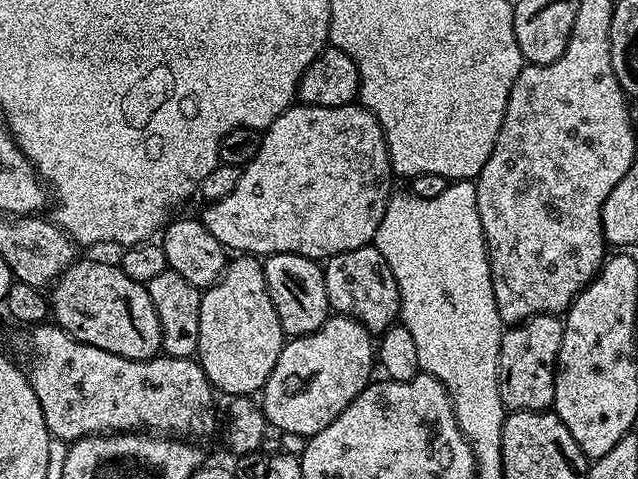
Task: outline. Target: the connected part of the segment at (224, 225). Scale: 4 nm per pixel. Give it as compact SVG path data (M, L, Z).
M354 102L347 106L311 106L310 104L294 103L275 122L271 122L269 128L264 129L261 137L261 145L250 164L244 165L239 178L239 186L227 194L227 198L215 200L204 205L205 213L199 216L202 224L219 238L219 242L226 250L233 254L248 254L258 258L273 256L276 252L287 254L303 254L303 258L311 258L318 262L324 262L335 254L343 254L347 250L359 250L363 246L372 244L375 238L375 230L379 230L379 222L383 222L383 214L387 210L387 202L391 195L395 173L389 165L389 151L385 145L385 135L379 126L379 122L373 115L362 108L360 103Z

